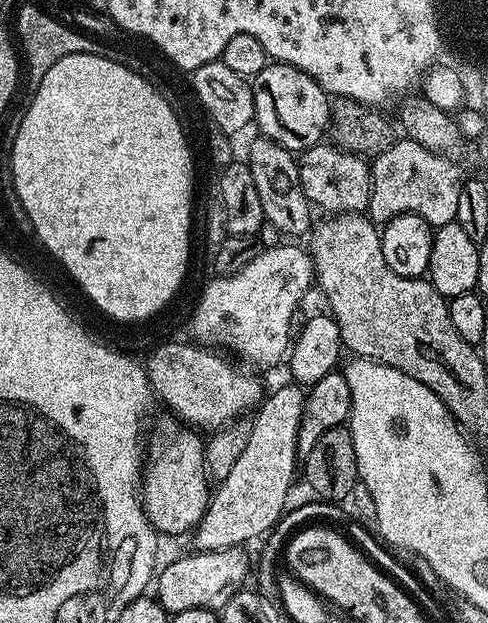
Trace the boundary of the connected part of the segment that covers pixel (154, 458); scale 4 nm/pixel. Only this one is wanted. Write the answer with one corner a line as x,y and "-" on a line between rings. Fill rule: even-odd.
171,419
161,422
160,433
152,440
153,448
149,452
147,449
146,463
142,468
142,503
144,513
157,533
164,535
165,532
168,536
176,536
179,532
191,533
208,509
210,477
204,465
205,441
200,438
201,433
185,426
179,419

